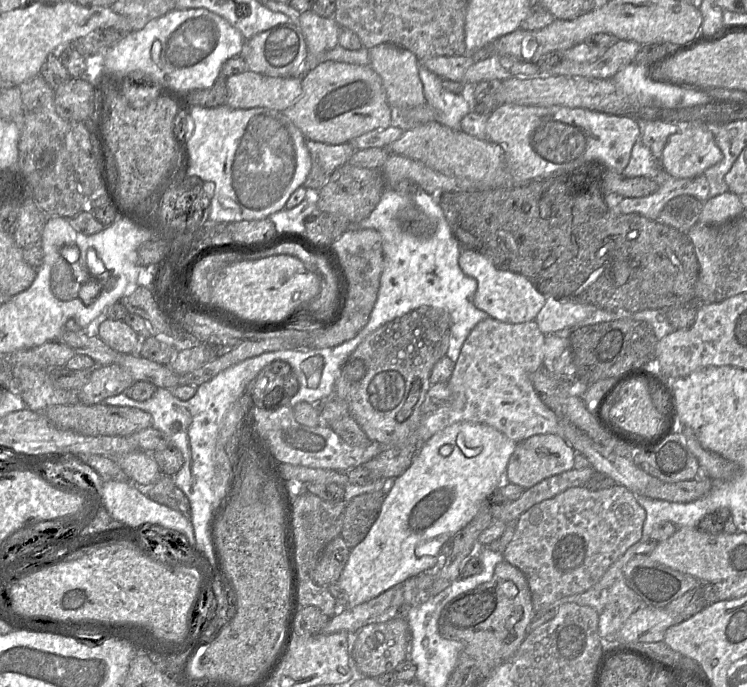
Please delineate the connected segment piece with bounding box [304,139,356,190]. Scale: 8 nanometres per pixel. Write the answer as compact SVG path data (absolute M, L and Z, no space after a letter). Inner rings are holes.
M306 139L305 144L311 158L311 170L304 183L307 189L319 190L328 181L332 173L340 166L346 164L356 151L352 142L331 145Z

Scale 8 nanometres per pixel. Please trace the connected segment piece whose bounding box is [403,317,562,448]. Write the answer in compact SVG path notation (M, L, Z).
M489 317L479 322L463 343L447 382L452 393L452 403L434 413L423 415L418 426L403 443L420 448L437 432L460 422L491 426L517 443L539 434L556 434L562 437L562 421L543 403L530 381L530 375L543 366L545 337L534 321L510 324Z

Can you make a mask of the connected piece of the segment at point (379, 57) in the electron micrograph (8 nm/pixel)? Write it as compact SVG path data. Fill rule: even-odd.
M391 43L369 49L370 66L379 75L391 108L426 103L419 77L420 60L409 50Z

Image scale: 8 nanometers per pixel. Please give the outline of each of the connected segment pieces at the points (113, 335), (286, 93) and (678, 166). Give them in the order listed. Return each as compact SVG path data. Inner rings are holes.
M103 316L97 327L97 336L120 354L138 353L141 339L123 320Z
M247 70L226 78L227 103L232 109L268 108L284 111L302 92L300 76L270 77Z
M694 126L671 135L659 161L674 178L696 178L721 159L713 134L706 126Z

